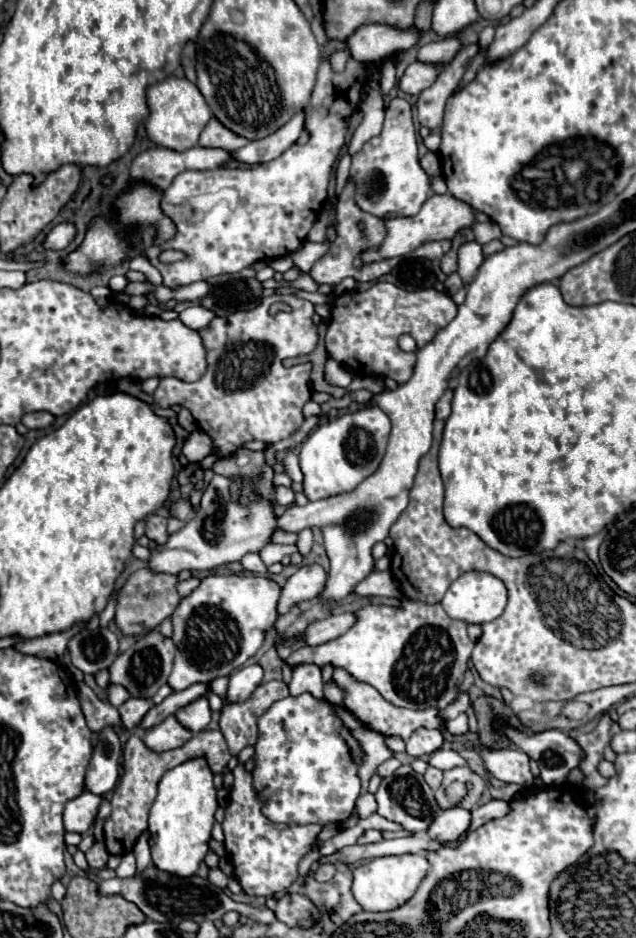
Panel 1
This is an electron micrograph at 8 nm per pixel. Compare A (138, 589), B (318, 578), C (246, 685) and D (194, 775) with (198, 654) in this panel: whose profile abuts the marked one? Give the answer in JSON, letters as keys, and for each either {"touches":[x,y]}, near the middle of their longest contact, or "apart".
{"A":{"touches":[176,608]},"B":{"touches":[276,604]},"C":{"touches":[236,670]},"D":"apart"}

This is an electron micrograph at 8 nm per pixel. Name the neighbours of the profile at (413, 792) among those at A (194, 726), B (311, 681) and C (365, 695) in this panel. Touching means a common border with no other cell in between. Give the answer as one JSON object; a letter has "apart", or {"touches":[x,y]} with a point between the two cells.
{"A":"apart","B":"apart","C":"apart"}

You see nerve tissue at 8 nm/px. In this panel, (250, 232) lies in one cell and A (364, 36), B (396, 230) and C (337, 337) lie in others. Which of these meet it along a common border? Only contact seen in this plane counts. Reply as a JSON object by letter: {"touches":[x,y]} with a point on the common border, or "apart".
{"A":{"touches":[364,62]},"B":"apart","C":"apart"}

